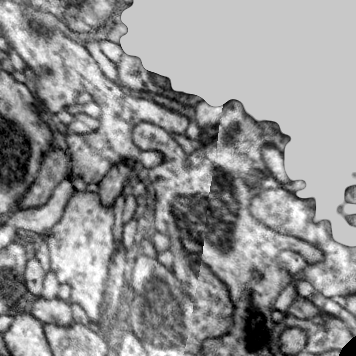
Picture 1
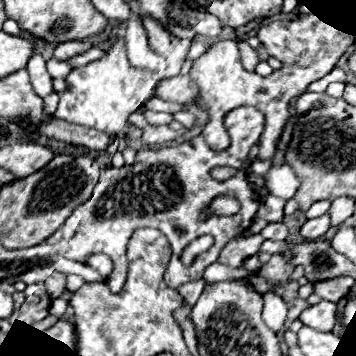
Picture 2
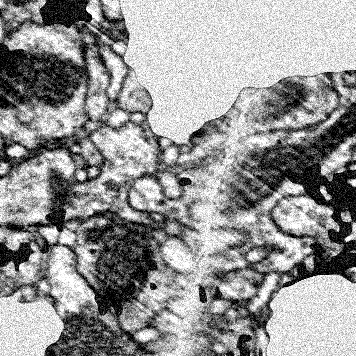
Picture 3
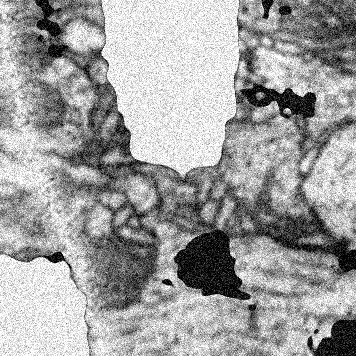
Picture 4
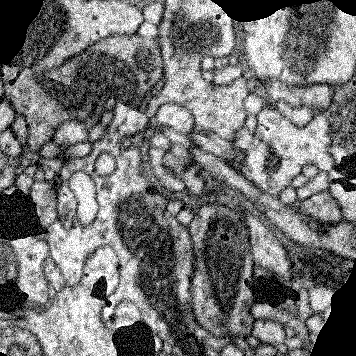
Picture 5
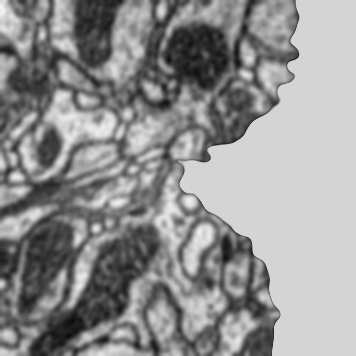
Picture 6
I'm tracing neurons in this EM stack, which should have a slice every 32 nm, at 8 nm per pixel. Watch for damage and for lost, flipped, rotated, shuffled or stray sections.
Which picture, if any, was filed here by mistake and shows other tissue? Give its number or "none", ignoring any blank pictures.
4

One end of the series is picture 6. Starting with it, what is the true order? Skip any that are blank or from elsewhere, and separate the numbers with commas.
6, 5, 3, 2, 1

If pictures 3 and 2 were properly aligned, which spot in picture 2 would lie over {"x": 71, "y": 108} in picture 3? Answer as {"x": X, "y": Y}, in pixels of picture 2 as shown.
{"x": 221, "y": 7}

